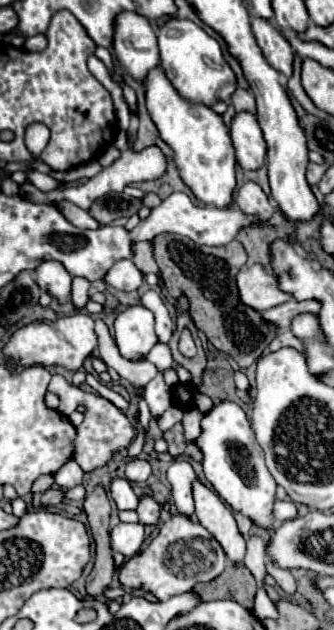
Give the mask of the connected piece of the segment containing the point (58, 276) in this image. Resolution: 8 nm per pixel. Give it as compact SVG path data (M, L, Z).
M50 260L36 268L36 284L46 290L52 298L56 298L60 304L70 300L70 288L72 288L72 276L62 268L62 264Z

